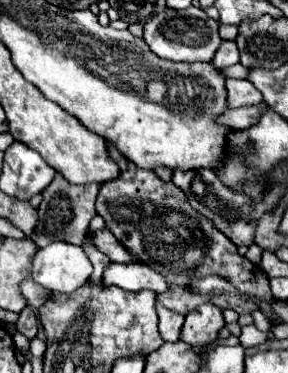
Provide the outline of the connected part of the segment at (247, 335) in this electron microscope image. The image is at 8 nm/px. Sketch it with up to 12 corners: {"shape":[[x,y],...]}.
{"shape":[[256,324],[242,326],[242,346],[254,348],[268,340]]}

